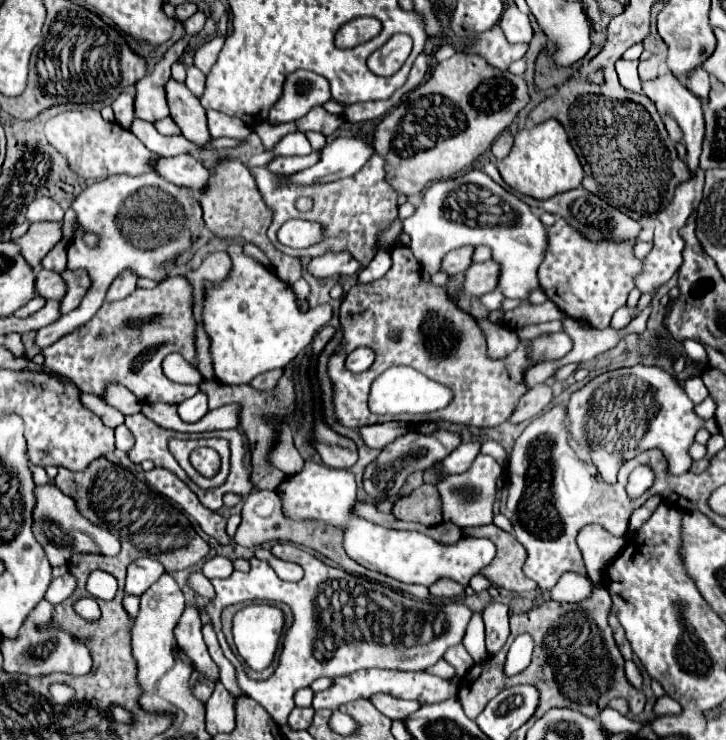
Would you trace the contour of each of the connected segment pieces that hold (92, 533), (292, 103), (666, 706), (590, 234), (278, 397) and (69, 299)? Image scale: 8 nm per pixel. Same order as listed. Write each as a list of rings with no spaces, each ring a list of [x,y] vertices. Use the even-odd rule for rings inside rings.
[[[35,484],[35,508],[33,508],[33,534],[43,546],[51,564],[67,564],[71,554],[77,552],[97,552],[105,556],[115,556],[121,548],[119,539],[108,528],[95,526],[87,518],[79,516],[75,502],[65,496],[55,484]]]
[[[297,70],[285,80],[283,96],[281,100],[271,108],[269,122],[271,124],[283,124],[283,122],[295,122],[313,106],[321,106],[327,100],[331,100],[329,84],[323,76],[309,72],[309,70]]]
[[[669,696],[659,698],[657,704],[655,704],[655,714],[657,716],[661,716],[661,714],[679,714],[679,712],[681,712],[681,706]]]
[[[575,188],[565,194],[557,194],[549,200],[535,200],[535,198],[527,198],[527,196],[523,196],[523,200],[533,208],[543,208],[545,212],[561,216],[563,220],[567,220],[569,226],[573,226],[577,232],[581,232],[591,242],[599,242],[599,240],[627,242],[627,240],[637,240],[637,236],[641,232],[641,224],[637,220],[633,220],[627,214],[623,214],[621,210],[609,206],[605,200],[587,192],[585,188]]]
[[[285,370],[285,376],[277,384],[273,392],[257,392],[251,386],[227,386],[227,384],[217,384],[211,380],[205,380],[199,384],[200,391],[207,394],[208,408],[213,410],[217,406],[225,404],[239,404],[239,426],[243,428],[247,442],[249,442],[249,452],[251,452],[251,484],[255,490],[277,490],[277,486],[285,480],[285,474],[281,474],[277,468],[271,468],[267,462],[267,450],[271,448],[271,442],[275,440],[277,426],[275,420],[287,420],[293,412],[293,382],[291,382],[291,370]]]
[[[65,270],[65,272],[61,272],[61,278],[67,284],[67,292],[65,292],[65,296],[63,296],[61,304],[59,304],[59,312],[61,314],[67,314],[67,312],[71,312],[71,310],[75,310],[79,306],[79,300],[85,296],[87,286],[91,282],[89,282],[87,272],[71,272],[71,270]]]

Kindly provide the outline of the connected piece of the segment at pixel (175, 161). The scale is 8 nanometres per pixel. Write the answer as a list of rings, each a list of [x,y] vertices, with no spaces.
[[[191,154],[163,158],[163,162],[159,162],[157,172],[165,180],[177,186],[185,186],[197,194],[201,194],[207,188],[207,180],[211,178],[211,170],[203,166],[199,160],[195,160]]]

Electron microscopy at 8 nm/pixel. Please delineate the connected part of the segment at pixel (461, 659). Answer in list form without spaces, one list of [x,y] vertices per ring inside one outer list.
[[[457,644],[457,646],[451,646],[447,652],[445,652],[445,656],[443,656],[451,666],[455,666],[455,670],[457,670],[457,676],[465,676],[469,670],[471,670],[471,666],[475,664],[473,662],[473,658],[469,656],[469,652],[465,650],[465,646],[463,644]]]

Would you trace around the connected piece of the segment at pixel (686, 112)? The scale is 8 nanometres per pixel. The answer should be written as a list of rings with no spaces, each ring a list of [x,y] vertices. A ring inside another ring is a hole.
[[[671,72],[667,74],[661,74],[659,78],[643,84],[643,92],[655,102],[657,110],[661,114],[671,114],[679,128],[683,130],[683,142],[685,142],[685,148],[689,152],[689,160],[687,160],[687,166],[691,168],[691,172],[695,172],[699,168],[699,156],[701,156],[701,142],[703,142],[703,134],[705,134],[705,122],[703,122],[703,110],[701,110],[701,100],[689,92]]]

